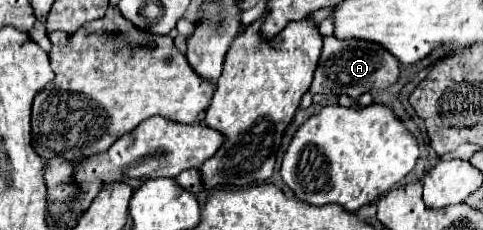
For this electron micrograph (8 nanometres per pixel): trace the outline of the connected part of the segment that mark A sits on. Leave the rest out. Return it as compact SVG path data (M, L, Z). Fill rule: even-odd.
M326 36L322 58L314 72L314 82L310 86L310 92L312 94L348 94L350 98L358 100L362 92L368 92L372 88L392 86L398 80L398 74L400 74L400 62L390 52L386 52L384 46L370 40L360 40L360 38L338 40L336 36Z

